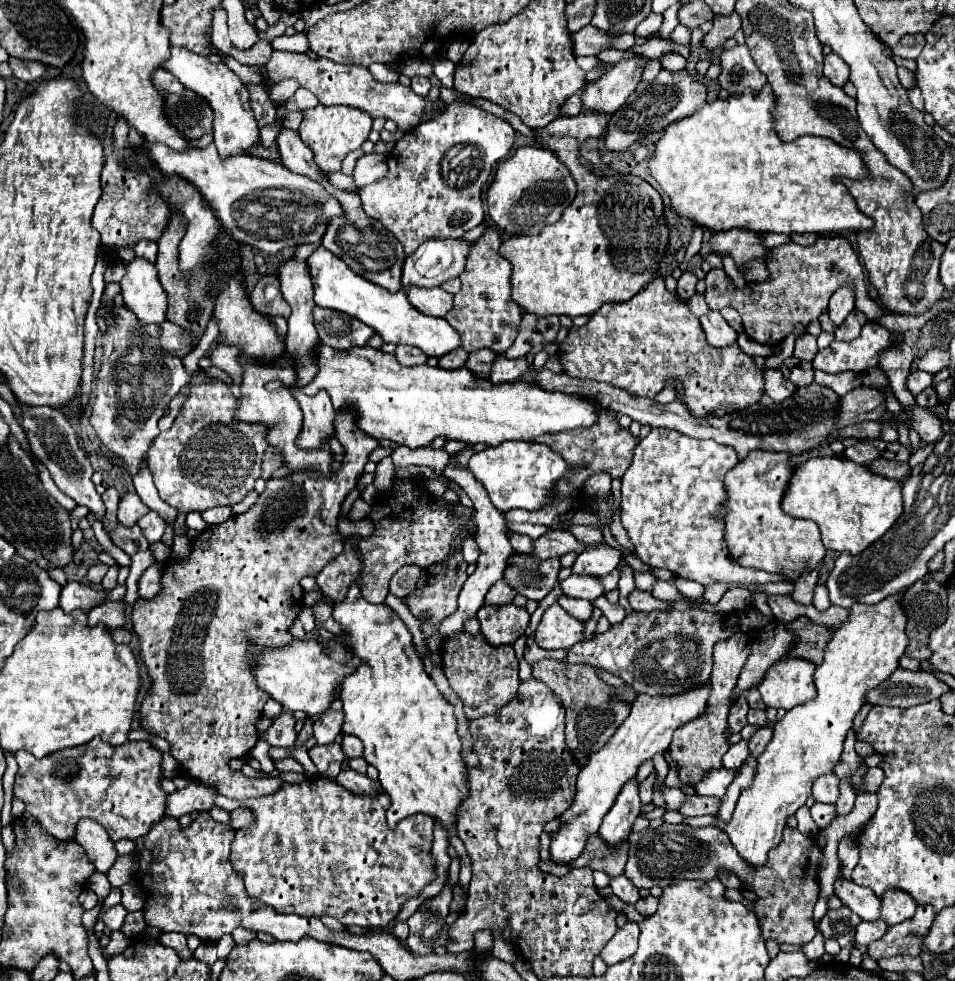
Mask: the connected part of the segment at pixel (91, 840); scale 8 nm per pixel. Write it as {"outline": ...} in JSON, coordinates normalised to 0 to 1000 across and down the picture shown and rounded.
{"outline":[[[83,836],[79,844],[79,856],[87,862],[89,871],[104,889],[112,889],[120,881],[123,869],[118,864],[118,856],[99,836]]]}

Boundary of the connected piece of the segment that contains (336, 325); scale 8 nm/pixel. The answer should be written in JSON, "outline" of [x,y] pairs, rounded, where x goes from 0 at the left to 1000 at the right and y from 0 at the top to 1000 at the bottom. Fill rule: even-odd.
{"outline":[[[334,312],[328,314],[328,328],[332,330],[332,340],[336,343],[336,349],[353,357],[382,353],[384,347],[393,340],[391,334],[378,330],[374,324]]]}

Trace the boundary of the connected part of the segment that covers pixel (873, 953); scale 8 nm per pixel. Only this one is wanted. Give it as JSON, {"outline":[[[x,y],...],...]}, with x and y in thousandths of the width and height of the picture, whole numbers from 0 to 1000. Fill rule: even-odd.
{"outline":[[[960,924],[960,930],[956,936],[933,944],[923,958],[908,964],[908,972],[914,979],[933,977],[933,975],[941,975],[941,972],[962,975],[966,968],[966,956],[971,954],[971,950],[975,946],[977,936],[979,936],[977,926]]]}

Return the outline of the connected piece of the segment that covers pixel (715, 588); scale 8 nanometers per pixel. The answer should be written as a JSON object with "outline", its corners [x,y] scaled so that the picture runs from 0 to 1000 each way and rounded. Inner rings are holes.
{"outline":[[[749,594],[738,598],[738,603],[736,606],[737,611],[743,616],[751,616],[757,606],[768,599],[768,595],[754,595]]]}

